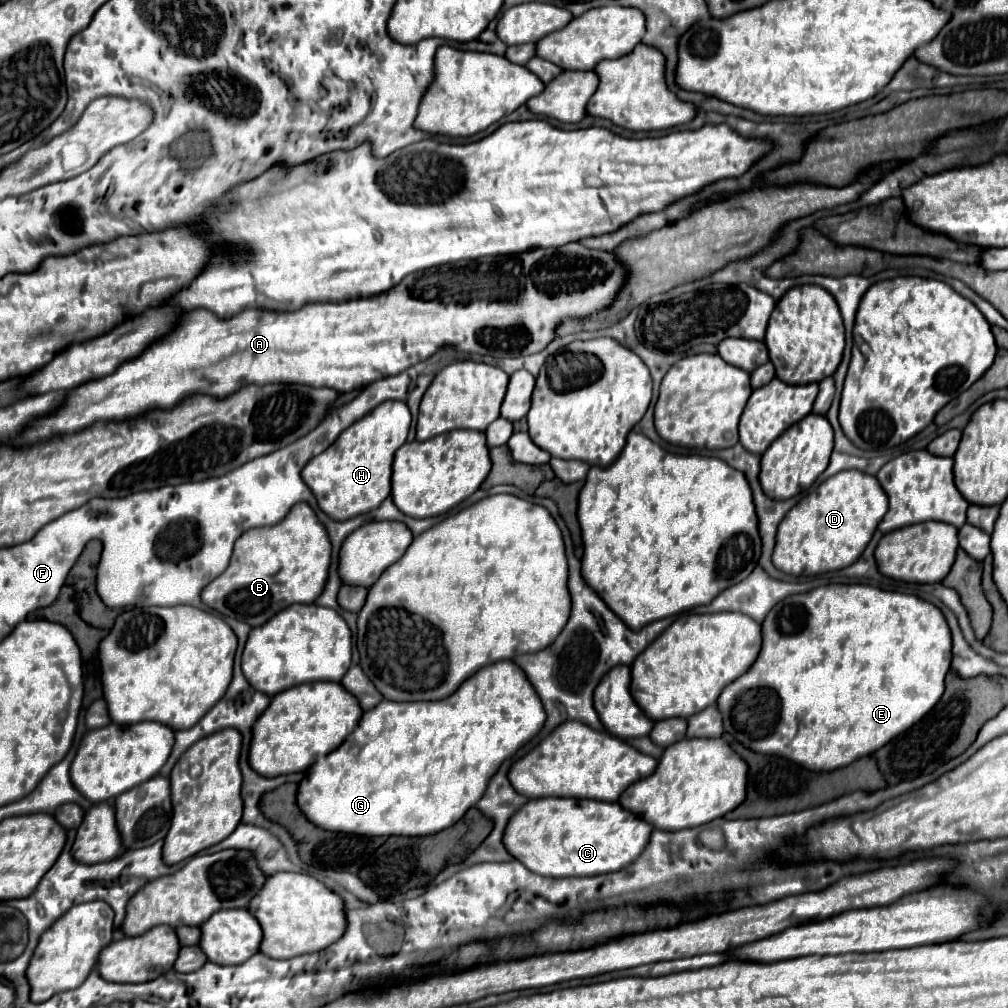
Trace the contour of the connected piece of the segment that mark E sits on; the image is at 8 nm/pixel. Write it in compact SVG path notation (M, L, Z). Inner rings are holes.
M828 584L818 586L804 594L794 594L778 602L762 620L762 652L758 654L756 662L744 672L738 680L730 682L722 694L718 696L718 710L722 714L724 730L742 746L746 746L752 752L768 754L768 756L780 756L790 762L800 764L806 770L820 772L820 770L838 770L854 760L872 754L874 750L882 748L882 744L890 742L898 732L904 732L910 728L910 724L916 724L934 704L940 700L944 692L944 676L950 670L952 660L952 640L950 640L950 628L942 616L942 612L916 596L910 594L898 594L898 592L886 592L874 586L866 584Z

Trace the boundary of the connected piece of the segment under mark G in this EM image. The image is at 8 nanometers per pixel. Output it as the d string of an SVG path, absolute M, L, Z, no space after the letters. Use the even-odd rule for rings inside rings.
M512 660L496 662L480 668L444 700L414 704L382 700L378 708L362 714L358 728L330 756L314 760L306 770L298 784L298 808L322 830L356 836L428 836L450 828L482 798L498 764L532 740L546 720L542 702L524 676Z

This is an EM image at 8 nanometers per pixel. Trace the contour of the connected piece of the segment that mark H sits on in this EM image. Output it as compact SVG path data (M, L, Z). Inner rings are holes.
M384 402L362 420L354 422L326 452L314 456L302 470L302 480L318 500L318 506L332 520L348 520L376 510L390 496L394 452L406 442L410 410L402 402Z

